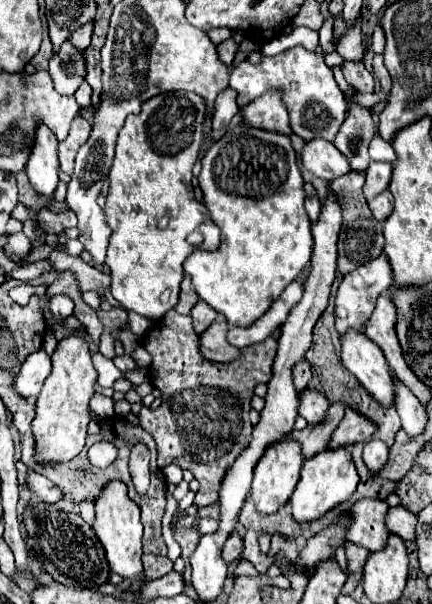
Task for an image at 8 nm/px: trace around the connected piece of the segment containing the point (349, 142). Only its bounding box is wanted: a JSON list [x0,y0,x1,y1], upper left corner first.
[332,65,376,171]

